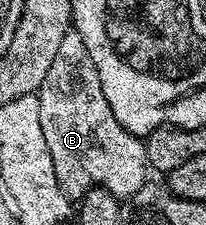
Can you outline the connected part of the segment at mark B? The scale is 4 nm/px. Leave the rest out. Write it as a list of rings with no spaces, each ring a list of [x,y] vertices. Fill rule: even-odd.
[[[70,30],[63,34],[63,42],[59,42],[59,50],[51,61],[51,70],[47,70],[47,78],[43,78],[36,97],[39,102],[39,126],[43,126],[43,139],[47,142],[51,162],[55,166],[57,185],[65,191],[66,196],[80,198],[92,188],[99,187],[107,189],[118,201],[124,202],[150,179],[145,141],[128,132],[119,118],[115,118],[111,106],[107,106],[107,94],[103,94],[99,70],[95,70],[95,62],[91,62],[91,54],[87,54],[87,46],[83,46],[83,38],[77,31]]]

